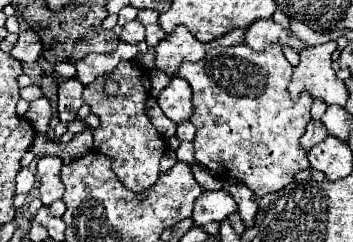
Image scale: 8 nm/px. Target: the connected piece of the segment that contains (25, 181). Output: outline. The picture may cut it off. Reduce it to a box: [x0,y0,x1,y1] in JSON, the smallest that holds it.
[17,167,35,195]

